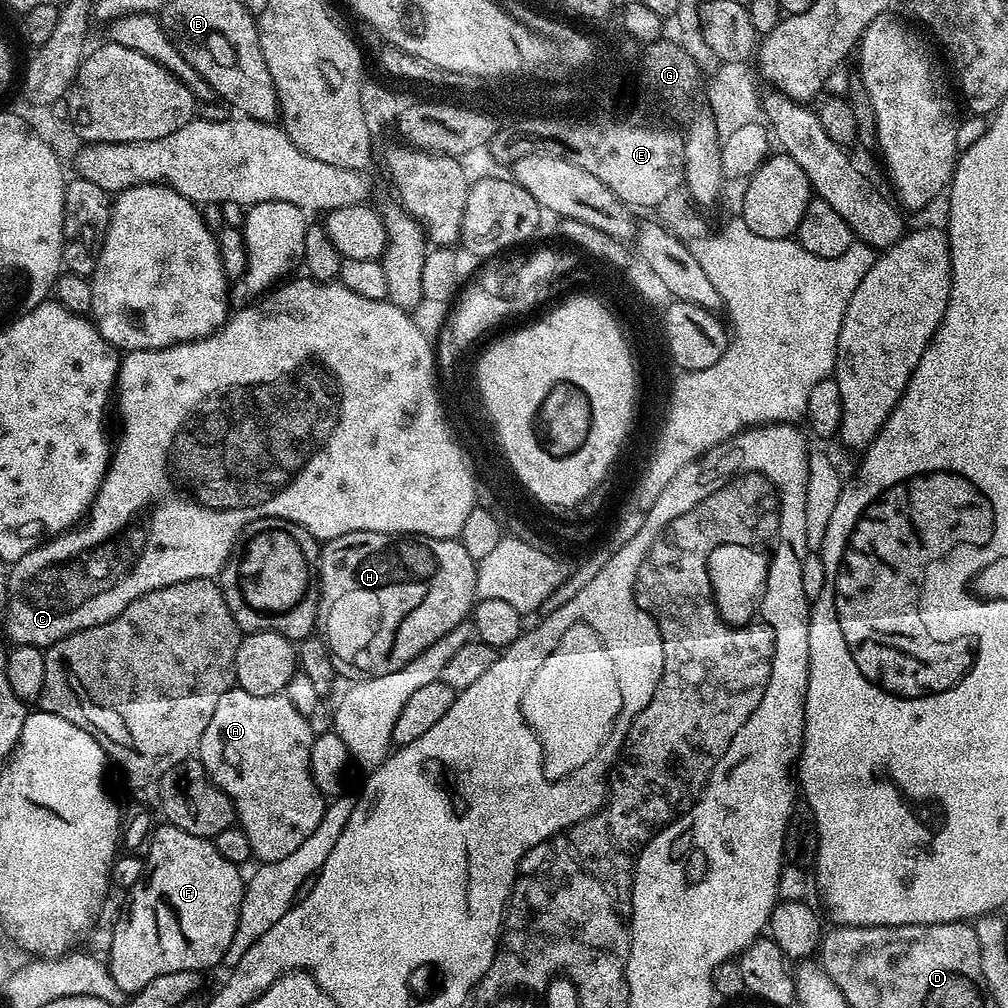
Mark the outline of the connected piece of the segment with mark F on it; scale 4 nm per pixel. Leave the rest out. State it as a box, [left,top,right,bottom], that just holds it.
[108,822,246,994]

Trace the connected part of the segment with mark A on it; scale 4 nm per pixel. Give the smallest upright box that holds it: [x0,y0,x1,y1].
[198,686,326,864]

